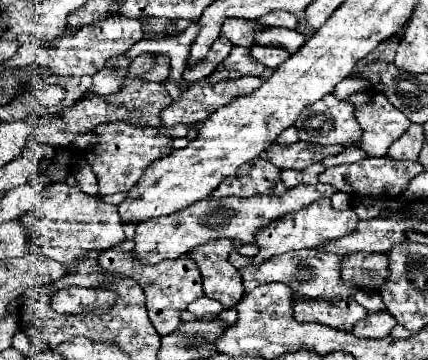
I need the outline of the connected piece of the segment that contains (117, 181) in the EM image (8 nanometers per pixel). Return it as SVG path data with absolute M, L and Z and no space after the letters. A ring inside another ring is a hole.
M127 122L99 124L94 128L95 132L99 134L97 146L91 148L91 152L85 152L85 158L97 176L99 192L101 194L115 194L115 192L131 190L137 184L137 180L143 176L143 172L149 164L153 164L155 160L171 153L174 139L186 137L189 130L199 130L201 124L203 122L159 128L131 126ZM127 132L129 132L129 136L127 136Z

